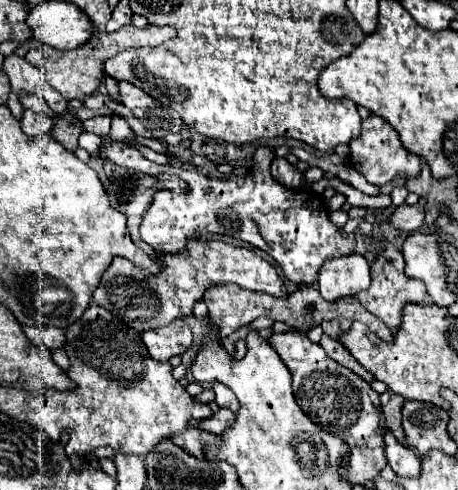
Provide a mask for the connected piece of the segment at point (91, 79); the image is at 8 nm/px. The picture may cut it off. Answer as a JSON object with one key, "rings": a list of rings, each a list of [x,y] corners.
{"rings":[[[124,25],[122,29],[114,31],[114,33],[100,33],[94,31],[94,35],[82,45],[76,47],[72,51],[58,51],[54,47],[46,47],[46,43],[42,43],[36,49],[30,49],[26,53],[26,59],[38,67],[44,75],[46,81],[64,97],[64,99],[86,99],[90,95],[94,95],[94,91],[98,89],[100,81],[102,81],[102,67],[104,61],[114,57],[116,53],[130,49],[130,47],[156,47],[160,43],[164,43],[166,39],[174,37],[176,31],[172,27],[156,27],[156,25],[146,25],[146,27],[134,27],[134,25]]]}

